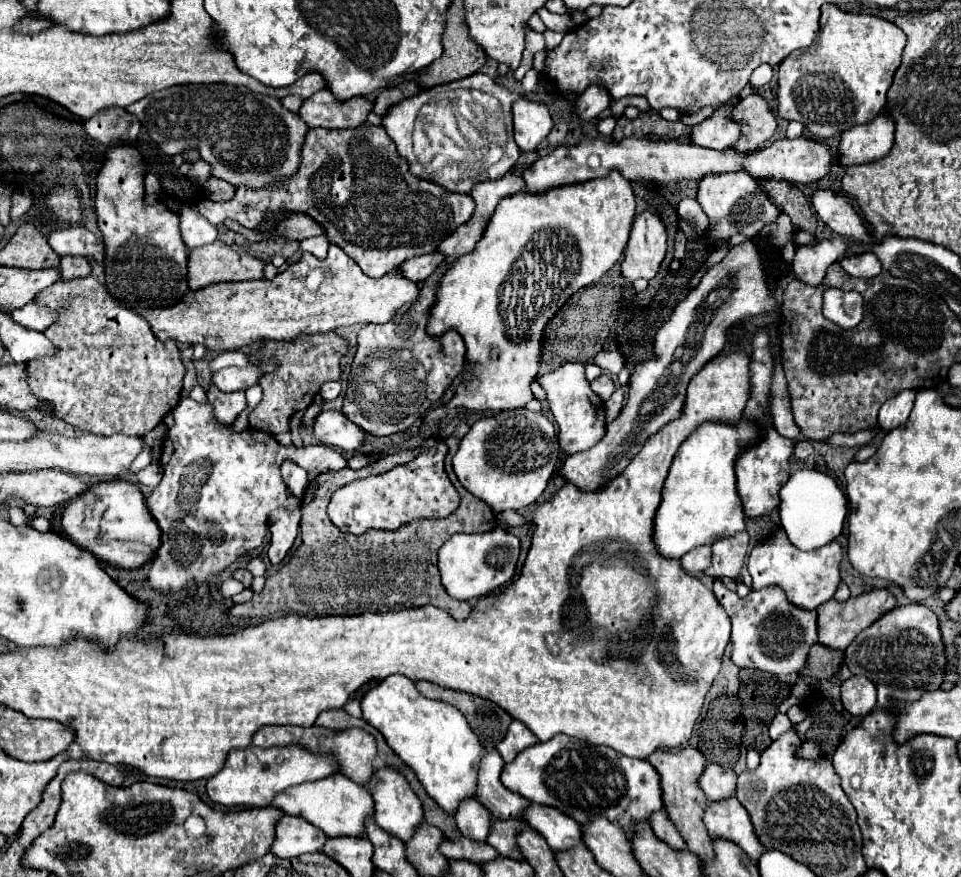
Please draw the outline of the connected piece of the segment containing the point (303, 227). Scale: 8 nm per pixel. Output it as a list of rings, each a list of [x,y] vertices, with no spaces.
[[[291,214],[277,226],[277,236],[287,236],[293,240],[305,240],[311,236],[325,234],[307,214]]]

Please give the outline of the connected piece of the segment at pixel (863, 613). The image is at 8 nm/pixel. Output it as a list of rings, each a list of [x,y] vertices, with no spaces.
[[[873,588],[869,592],[863,592],[861,596],[849,598],[845,602],[829,600],[829,602],[825,602],[817,608],[817,614],[819,614],[819,618],[817,618],[819,642],[829,646],[829,648],[835,648],[835,650],[845,650],[861,630],[869,628],[873,622],[877,622],[877,618],[881,618],[885,612],[893,610],[895,606],[897,606],[897,598],[885,588]]]

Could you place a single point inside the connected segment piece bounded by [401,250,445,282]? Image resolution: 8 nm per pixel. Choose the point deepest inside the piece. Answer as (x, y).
(419, 268)

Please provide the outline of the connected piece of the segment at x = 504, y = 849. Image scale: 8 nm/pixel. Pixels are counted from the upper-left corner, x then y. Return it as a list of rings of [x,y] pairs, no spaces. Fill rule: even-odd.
[[[495,820],[491,824],[491,834],[487,838],[487,844],[491,844],[501,856],[511,856],[515,860],[523,860],[521,848],[517,846],[519,826],[521,826],[521,822],[499,822],[499,820]]]

